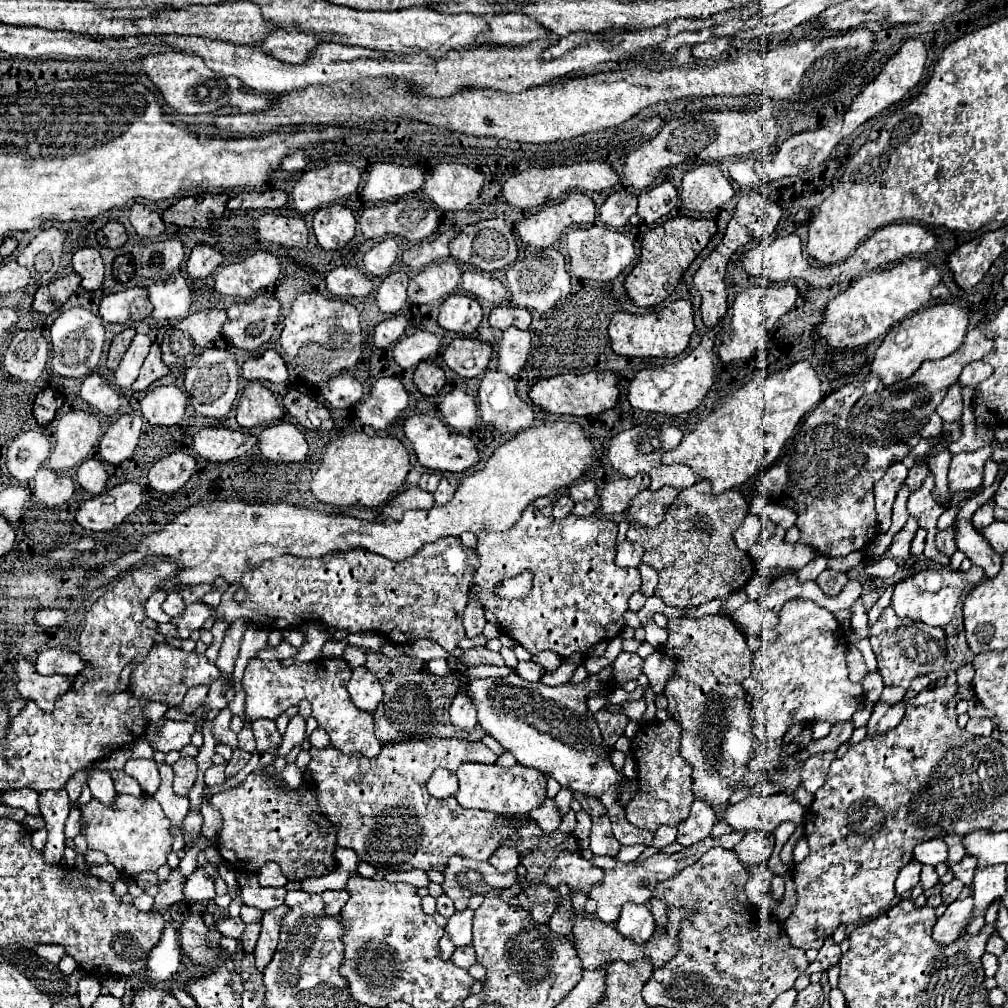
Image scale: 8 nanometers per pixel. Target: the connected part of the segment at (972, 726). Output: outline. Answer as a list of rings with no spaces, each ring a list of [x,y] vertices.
[[[982,717],[982,719],[970,719],[968,725],[966,725],[966,731],[972,733],[972,735],[982,735],[982,737],[988,737],[992,731],[994,731],[994,725],[990,719]]]

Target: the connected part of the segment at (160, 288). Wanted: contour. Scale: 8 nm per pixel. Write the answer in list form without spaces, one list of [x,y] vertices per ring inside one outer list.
[[[180,273],[172,275],[172,281],[154,283],[148,287],[148,299],[154,305],[154,319],[182,319],[190,309],[190,281]]]

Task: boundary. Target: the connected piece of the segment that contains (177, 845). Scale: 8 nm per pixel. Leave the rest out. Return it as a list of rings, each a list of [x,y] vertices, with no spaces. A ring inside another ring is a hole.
[[[162,763],[160,765],[160,777],[162,777],[162,785],[160,789],[154,793],[154,799],[160,803],[160,807],[164,809],[166,817],[172,823],[172,851],[180,851],[184,847],[184,835],[182,835],[182,821],[190,811],[190,801],[186,797],[178,797],[172,791],[172,767]]]

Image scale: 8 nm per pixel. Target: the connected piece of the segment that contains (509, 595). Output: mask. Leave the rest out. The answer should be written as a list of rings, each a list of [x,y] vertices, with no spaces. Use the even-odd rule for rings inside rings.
[[[524,571],[522,575],[504,581],[504,585],[498,587],[498,593],[504,599],[522,599],[524,595],[528,595],[528,591],[532,589],[532,575],[528,571]]]

